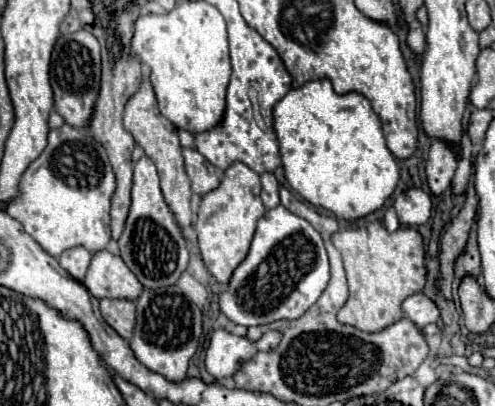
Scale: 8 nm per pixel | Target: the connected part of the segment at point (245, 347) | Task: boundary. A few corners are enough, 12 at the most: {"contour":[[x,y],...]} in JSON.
{"contour":[[218,329],[204,363],[220,381],[254,357],[256,345]]}

